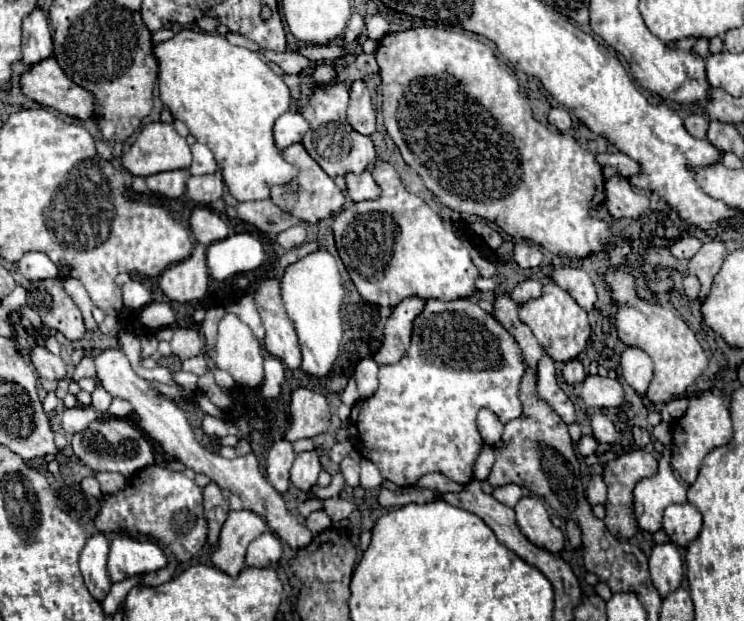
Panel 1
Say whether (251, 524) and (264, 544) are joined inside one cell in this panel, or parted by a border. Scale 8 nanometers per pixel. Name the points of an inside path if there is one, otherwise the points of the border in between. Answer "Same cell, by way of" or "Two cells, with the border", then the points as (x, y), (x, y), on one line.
Two cells, with the border (246, 566), (245, 557), (248, 546), (257, 537), (259, 537), (259, 535), (263, 535), (263, 533), (266, 533), (269, 530)

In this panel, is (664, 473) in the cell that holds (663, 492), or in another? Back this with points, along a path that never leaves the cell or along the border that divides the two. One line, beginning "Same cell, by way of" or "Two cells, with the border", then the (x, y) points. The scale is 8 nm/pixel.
Same cell, by way of (660, 491)

